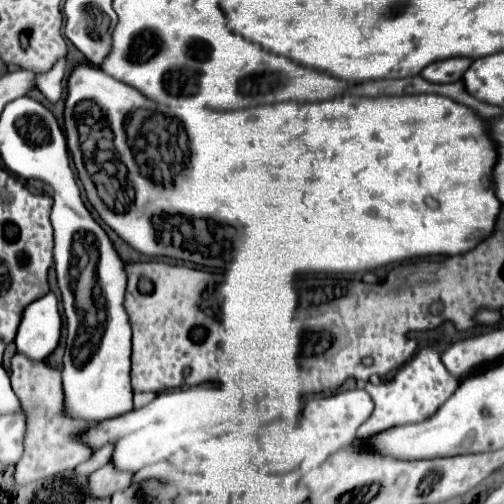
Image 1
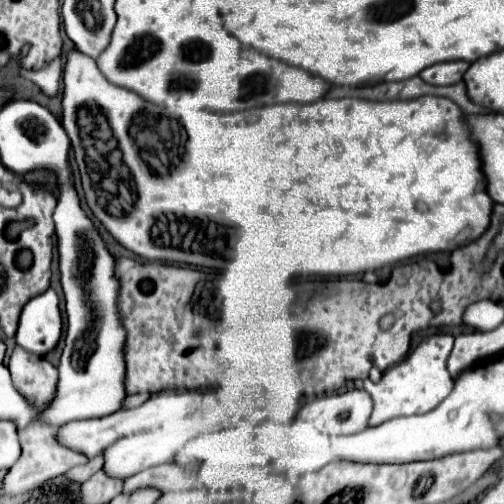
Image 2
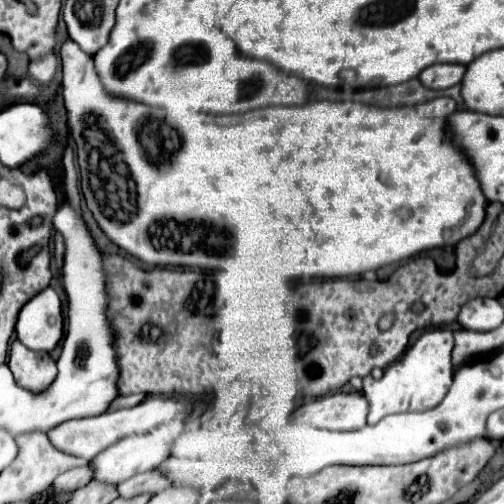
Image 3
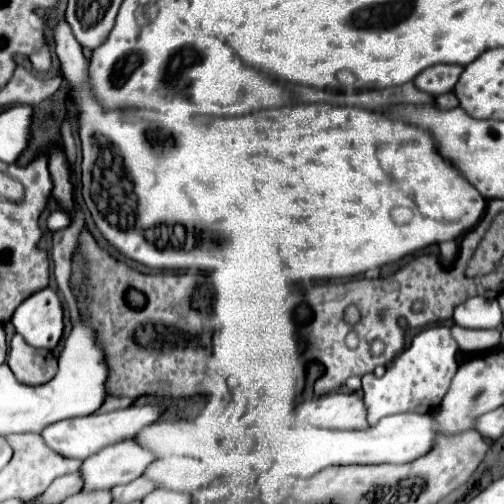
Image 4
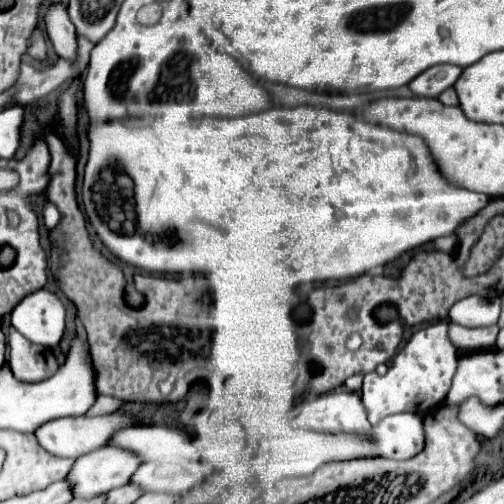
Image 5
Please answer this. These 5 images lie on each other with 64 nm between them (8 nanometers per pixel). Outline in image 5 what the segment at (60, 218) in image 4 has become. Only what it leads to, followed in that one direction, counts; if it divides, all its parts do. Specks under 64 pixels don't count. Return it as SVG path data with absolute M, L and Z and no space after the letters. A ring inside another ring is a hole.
M48 204L48 208L44 208L44 222L46 222L46 228L56 228L60 224L60 212Z

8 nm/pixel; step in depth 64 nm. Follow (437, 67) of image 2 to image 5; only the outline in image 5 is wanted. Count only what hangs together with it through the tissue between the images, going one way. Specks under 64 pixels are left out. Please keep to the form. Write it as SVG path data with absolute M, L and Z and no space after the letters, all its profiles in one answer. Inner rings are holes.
M438 64L428 70L424 70L420 76L416 76L410 82L410 88L418 96L428 96L428 98L438 98L444 90L454 86L458 76L462 74L460 66L454 64Z

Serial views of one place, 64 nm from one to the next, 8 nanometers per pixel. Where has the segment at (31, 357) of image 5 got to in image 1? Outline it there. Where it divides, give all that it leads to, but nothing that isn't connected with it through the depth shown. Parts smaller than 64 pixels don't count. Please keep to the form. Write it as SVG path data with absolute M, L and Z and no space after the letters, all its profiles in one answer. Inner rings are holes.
M16 354L12 358L12 390L18 396L22 408L28 412L28 436L24 440L24 456L16 464L16 482L28 484L32 480L48 478L54 474L60 474L64 470L76 468L76 472L90 476L96 468L102 468L110 462L114 444L106 444L100 450L92 450L88 444L84 444L78 434L80 426L94 428L98 422L88 420L74 420L64 414L64 390L62 390L62 376L58 370L50 368L48 364L32 364L28 358ZM94 452L94 454L92 454ZM92 456L92 458L90 458ZM90 458L90 460L88 460ZM84 462L84 464L82 464Z

